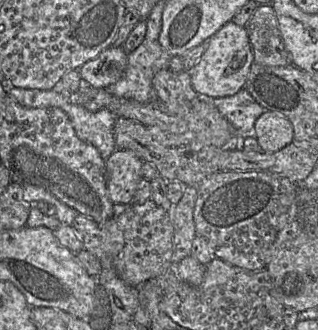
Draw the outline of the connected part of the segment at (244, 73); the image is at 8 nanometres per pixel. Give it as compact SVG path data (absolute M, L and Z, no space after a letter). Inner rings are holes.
M230 20L208 39L205 51L194 67L185 71L190 71L192 87L199 95L219 98L234 95L245 87L252 63L253 52L244 26L239 26Z

